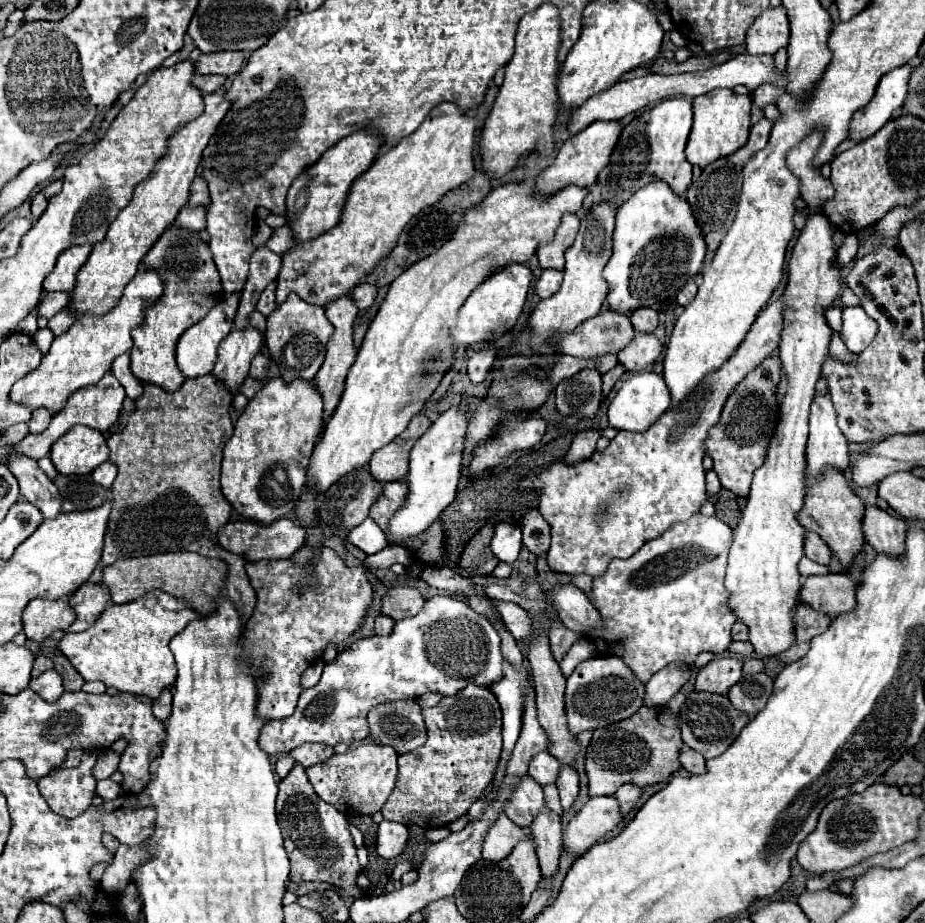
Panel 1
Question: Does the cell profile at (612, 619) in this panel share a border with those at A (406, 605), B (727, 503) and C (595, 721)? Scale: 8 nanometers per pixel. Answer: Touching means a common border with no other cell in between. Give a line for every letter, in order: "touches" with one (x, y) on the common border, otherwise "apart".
A: apart
B: touches (722, 521)
C: touches (626, 665)

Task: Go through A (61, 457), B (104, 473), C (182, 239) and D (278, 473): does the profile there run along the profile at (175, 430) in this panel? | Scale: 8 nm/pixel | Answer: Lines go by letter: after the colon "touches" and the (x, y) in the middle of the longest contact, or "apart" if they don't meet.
A: touches (108, 449)
B: touches (117, 471)
C: touches (162, 387)
D: touches (220, 470)

